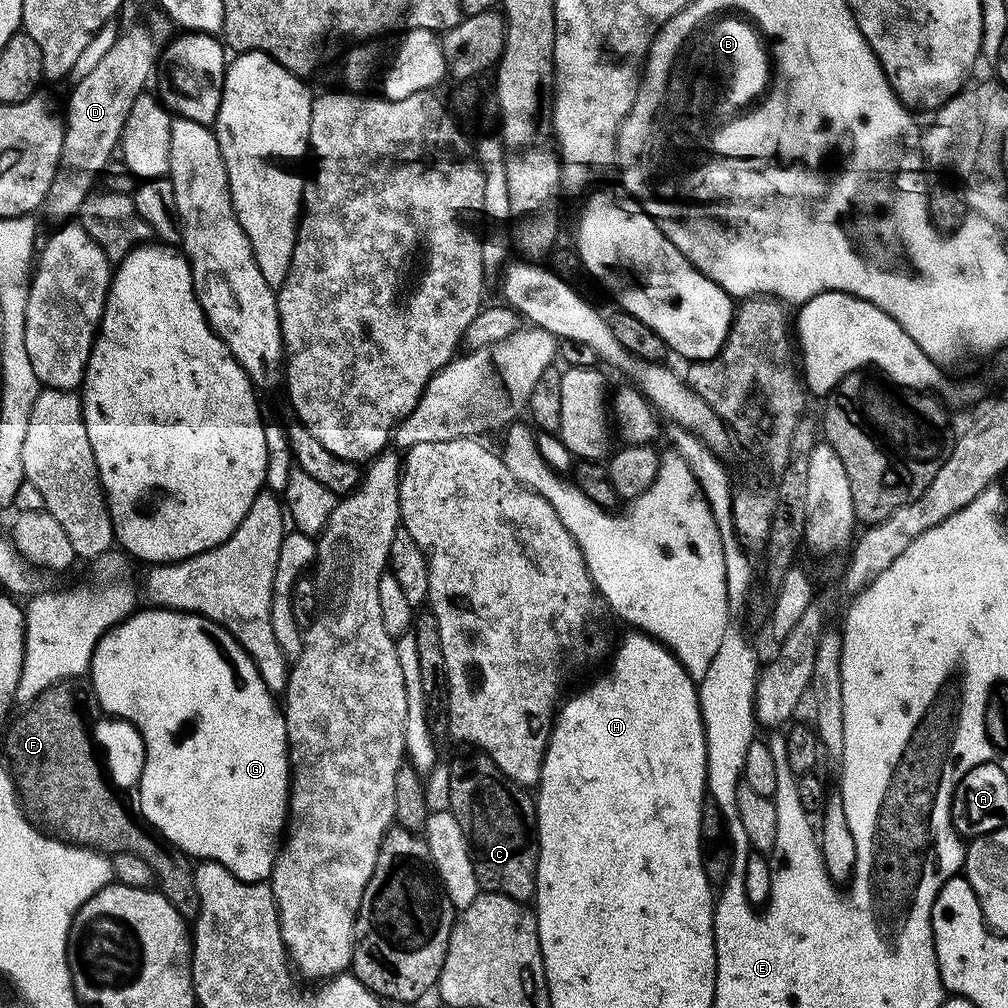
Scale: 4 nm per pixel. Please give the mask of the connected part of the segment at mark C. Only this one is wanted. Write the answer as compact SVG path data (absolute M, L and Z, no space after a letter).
M471 755L462 757L448 772L447 811L458 818L466 834L480 889L531 901L536 895L536 801L510 777L500 775L489 756Z

